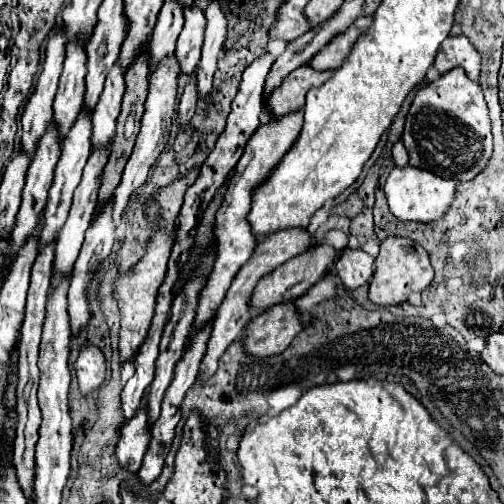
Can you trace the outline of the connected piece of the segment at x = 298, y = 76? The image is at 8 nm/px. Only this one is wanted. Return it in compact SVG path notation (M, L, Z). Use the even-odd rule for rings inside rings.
M309 65L297 69L297 73L291 73L285 79L285 85L281 85L277 93L273 93L273 97L269 99L269 107L273 109L273 113L277 113L277 117L301 111L305 107L307 91L313 87L321 87L327 79L333 77L333 73L335 71L317 71Z

